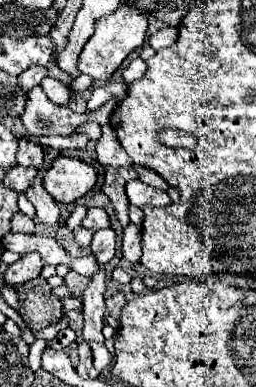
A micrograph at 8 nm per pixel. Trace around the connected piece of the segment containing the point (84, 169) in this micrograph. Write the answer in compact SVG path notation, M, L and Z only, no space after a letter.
M59 156L53 160L51 168L45 172L43 184L45 190L61 204L71 204L79 198L83 198L97 182L97 172L91 164L77 160L77 158L65 158Z

